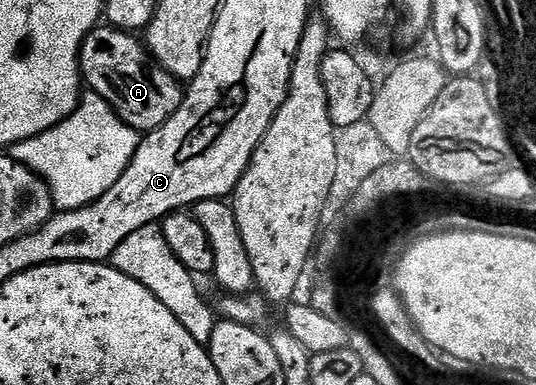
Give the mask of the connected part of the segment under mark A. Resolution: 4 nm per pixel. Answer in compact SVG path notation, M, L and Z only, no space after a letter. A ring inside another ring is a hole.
M109 23L99 24L86 36L86 41L82 44L82 76L85 84L109 101L129 125L139 131L149 131L161 127L177 111L184 96L184 85L169 70L163 69L145 44L134 37L137 36L133 32L116 29Z

